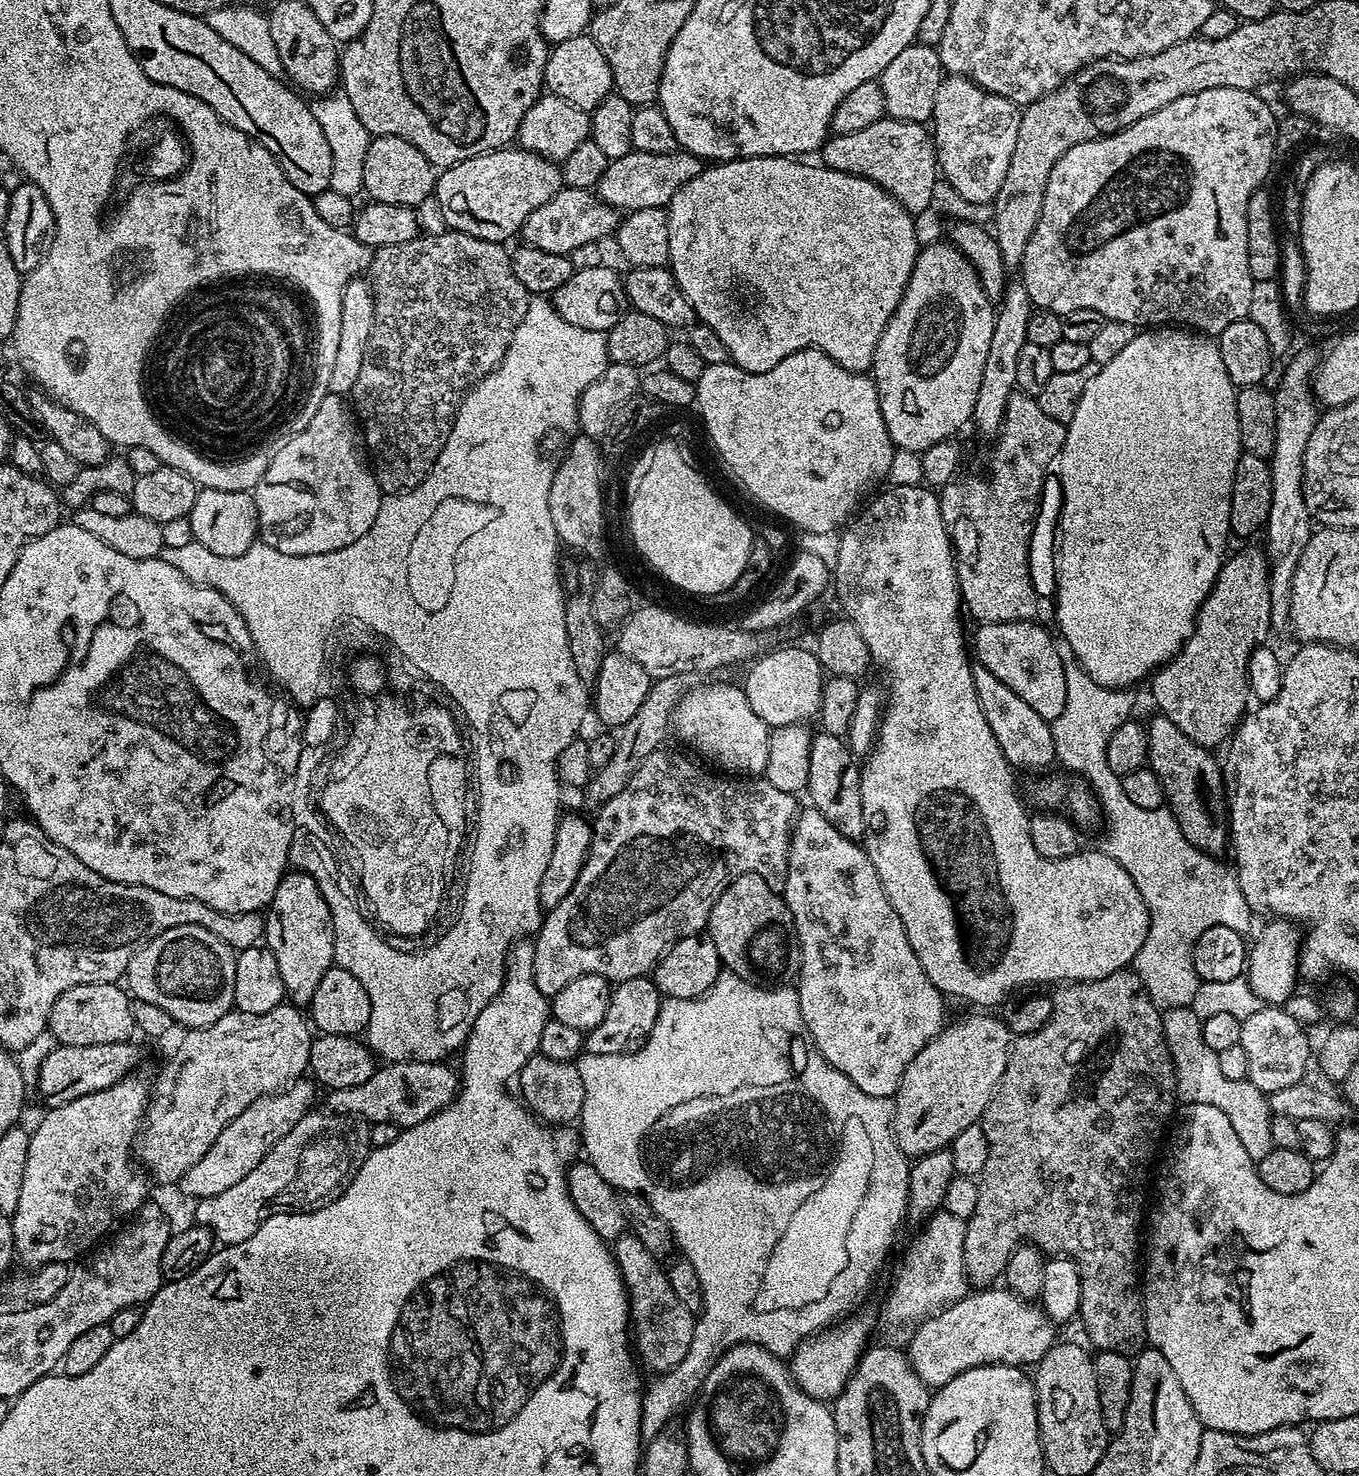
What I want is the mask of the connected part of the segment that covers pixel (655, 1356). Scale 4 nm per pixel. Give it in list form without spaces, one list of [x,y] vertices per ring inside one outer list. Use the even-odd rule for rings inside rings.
[[[631,1234],[620,1236],[614,1242],[614,1259],[620,1267],[624,1286],[628,1289],[630,1328],[634,1333],[634,1352],[639,1363],[645,1369],[648,1367],[656,1372],[652,1374],[672,1371],[690,1350],[697,1317],[686,1310],[678,1294],[674,1294],[674,1286],[670,1286],[665,1265],[652,1256],[646,1246],[642,1246],[638,1237]]]

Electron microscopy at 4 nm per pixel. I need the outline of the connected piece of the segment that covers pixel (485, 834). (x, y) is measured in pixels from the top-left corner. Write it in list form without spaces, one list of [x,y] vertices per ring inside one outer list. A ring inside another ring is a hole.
[[[533,295],[531,297],[528,309],[526,310],[526,318],[522,318],[522,322],[518,322],[518,330],[514,330],[514,338],[510,338],[510,346],[506,350],[506,354],[502,358],[502,362],[498,367],[492,371],[488,376],[483,376],[480,381],[472,385],[467,392],[464,393],[463,400],[460,401],[459,408],[456,409],[456,420],[452,423],[452,429],[450,434],[446,438],[446,442],[442,446],[442,454],[438,454],[438,458],[434,462],[434,466],[430,470],[430,474],[425,478],[421,484],[414,486],[408,492],[393,492],[385,495],[380,501],[378,506],[378,518],[374,518],[374,526],[370,526],[370,530],[366,530],[366,534],[362,534],[362,538],[358,538],[358,542],[350,542],[350,546],[342,546],[342,550],[330,550],[330,554],[306,554],[305,556],[291,556],[290,554],[282,554],[282,550],[274,550],[274,546],[266,546],[262,542],[257,542],[250,546],[250,550],[246,550],[246,554],[238,554],[234,558],[222,558],[222,554],[210,554],[210,550],[206,550],[206,546],[202,546],[198,541],[192,540],[186,546],[175,547],[170,546],[164,548],[160,552],[159,559],[165,560],[170,566],[174,566],[174,570],[178,570],[178,574],[182,574],[182,578],[186,578],[190,582],[194,582],[198,586],[207,586],[218,590],[218,594],[222,594],[226,599],[234,606],[234,610],[238,610],[238,614],[242,614],[242,618],[246,622],[246,626],[250,630],[252,635],[252,646],[256,650],[256,654],[259,663],[265,664],[268,667],[268,672],[272,676],[276,676],[276,680],[285,688],[283,691],[290,697],[291,703],[296,705],[299,709],[306,710],[306,716],[308,720],[315,720],[317,717],[316,712],[320,712],[320,721],[324,723],[320,724],[318,730],[307,729],[306,735],[302,740],[302,747],[306,750],[319,750],[322,748],[320,744],[320,736],[327,732],[333,732],[340,736],[340,744],[338,744],[338,752],[340,752],[340,758],[344,762],[344,766],[326,766],[322,762],[318,764],[312,764],[306,766],[303,762],[299,764],[294,773],[294,779],[298,783],[304,784],[304,808],[313,816],[317,825],[326,828],[337,828],[345,831],[345,839],[350,842],[350,832],[358,828],[358,824],[364,826],[366,830],[366,840],[360,842],[356,840],[354,842],[355,853],[359,855],[360,861],[364,862],[363,868],[364,876],[370,878],[370,876],[376,876],[382,880],[394,880],[394,882],[400,882],[400,888],[404,888],[404,902],[406,902],[406,910],[404,910],[404,922],[408,922],[408,928],[418,928],[418,932],[408,932],[408,936],[412,936],[412,940],[416,940],[416,936],[436,936],[436,932],[432,932],[432,928],[426,928],[426,924],[433,924],[438,930],[438,936],[440,936],[440,944],[428,944],[428,940],[416,940],[416,944],[424,944],[424,948],[408,948],[403,947],[401,949],[390,946],[384,948],[382,942],[388,943],[390,933],[388,932],[388,924],[384,924],[385,919],[382,920],[370,920],[372,926],[374,926],[374,933],[364,925],[358,918],[356,913],[356,907],[348,901],[348,896],[343,896],[337,886],[335,877],[330,874],[328,863],[325,862],[324,856],[316,852],[302,852],[298,854],[298,848],[293,846],[288,851],[289,865],[293,865],[294,858],[296,860],[304,860],[304,865],[301,866],[299,871],[312,870],[316,877],[314,882],[318,882],[318,890],[322,890],[322,898],[326,898],[326,906],[330,906],[330,914],[332,915],[332,921],[334,922],[334,964],[335,967],[348,971],[350,974],[354,974],[354,978],[358,978],[358,982],[362,982],[362,990],[366,990],[366,994],[370,994],[370,1022],[366,1029],[366,1043],[373,1053],[381,1061],[391,1062],[394,1064],[401,1064],[407,1060],[417,1060],[418,1062],[440,1062],[448,1056],[452,1051],[463,1049],[464,1041],[467,1040],[470,1030],[472,1029],[473,1022],[478,1018],[478,1014],[482,1014],[482,1010],[489,1002],[494,998],[494,994],[498,994],[498,990],[504,985],[504,954],[516,943],[517,940],[523,940],[531,937],[533,934],[539,932],[542,923],[542,909],[540,907],[540,899],[538,898],[538,886],[542,886],[542,874],[546,870],[546,862],[550,862],[550,854],[554,850],[554,838],[556,837],[556,826],[562,819],[562,811],[560,812],[560,791],[562,791],[562,785],[556,778],[556,759],[558,754],[562,754],[562,750],[566,750],[566,746],[570,746],[572,741],[577,739],[581,735],[580,727],[584,724],[584,715],[589,715],[590,712],[590,692],[586,687],[582,678],[578,678],[578,670],[574,670],[574,658],[570,658],[570,641],[566,639],[566,610],[565,602],[566,588],[562,583],[562,567],[560,568],[560,552],[562,553],[562,545],[559,538],[556,536],[554,530],[554,522],[550,518],[550,506],[548,505],[548,499],[550,498],[550,482],[552,481],[553,469],[548,468],[546,461],[540,457],[540,439],[543,438],[547,432],[556,432],[559,428],[568,428],[577,423],[578,417],[576,415],[576,408],[580,404],[580,395],[586,390],[586,386],[590,386],[597,380],[609,366],[608,358],[608,337],[605,333],[595,332],[594,330],[582,330],[582,326],[570,326],[570,322],[566,322],[566,318],[562,318],[562,314],[558,314],[558,310],[552,305],[551,299],[543,296]],[[360,752],[396,752],[396,760],[368,760],[368,768],[354,768],[353,760],[356,760],[356,756],[360,756]]]

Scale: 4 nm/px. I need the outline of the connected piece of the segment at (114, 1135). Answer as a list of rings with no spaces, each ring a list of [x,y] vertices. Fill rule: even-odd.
[[[129,1074],[106,1090],[98,1090],[94,1094],[74,1098],[74,1102],[66,1102],[57,1108],[48,1108],[45,1111],[45,1116],[40,1120],[40,1125],[36,1129],[34,1127],[31,1129],[28,1149],[26,1150],[26,1170],[22,1174],[22,1194],[18,1197],[18,1206],[10,1213],[14,1246],[16,1247],[15,1255],[18,1257],[19,1263],[21,1260],[22,1263],[29,1264],[29,1269],[35,1270],[44,1264],[63,1264],[72,1262],[75,1256],[82,1255],[81,1257],[83,1257],[89,1249],[99,1245],[113,1231],[112,1224],[117,1223],[116,1225],[119,1225],[125,1218],[135,1217],[141,1206],[149,1199],[150,1177],[147,1172],[138,1167],[137,1161],[134,1159],[134,1145],[136,1137],[140,1135],[144,1114],[148,1111],[148,1097],[150,1095],[149,1081],[139,1080],[138,1077],[139,1075]]]

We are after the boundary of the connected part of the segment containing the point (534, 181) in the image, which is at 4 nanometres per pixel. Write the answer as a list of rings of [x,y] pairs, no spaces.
[[[505,146],[443,169],[436,178],[434,201],[451,231],[498,244],[515,237],[526,218],[538,206],[546,206],[561,187],[557,161],[519,146]]]

